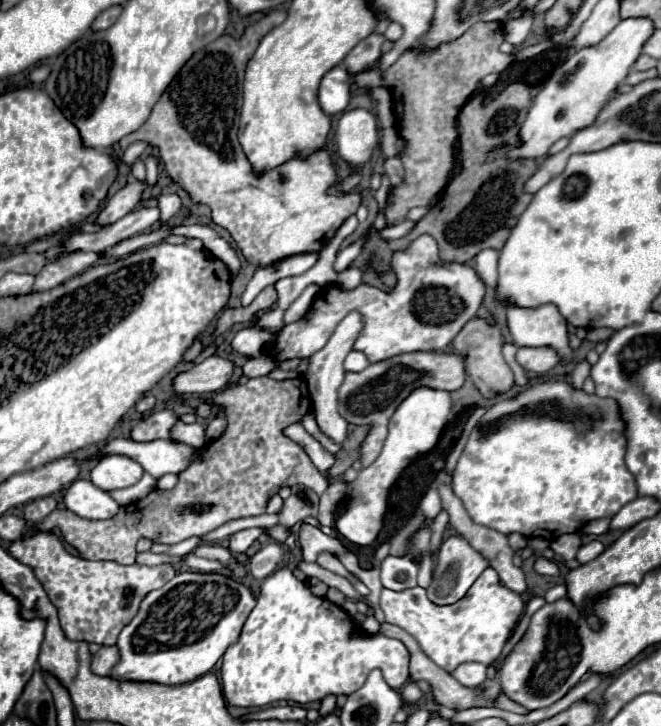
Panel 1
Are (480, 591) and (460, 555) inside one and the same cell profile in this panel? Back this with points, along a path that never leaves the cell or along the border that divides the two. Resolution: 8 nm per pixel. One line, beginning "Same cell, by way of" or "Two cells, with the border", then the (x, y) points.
Two cells, with the border (427, 589), (428, 597), (435, 604), (449, 605), (455, 603), (463, 598), (463, 596), (466, 596), (467, 590), (485, 571), (485, 568), (489, 566)

